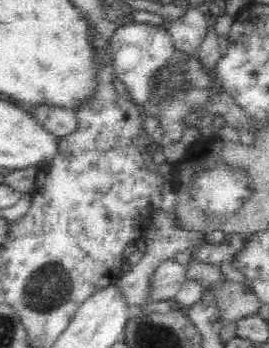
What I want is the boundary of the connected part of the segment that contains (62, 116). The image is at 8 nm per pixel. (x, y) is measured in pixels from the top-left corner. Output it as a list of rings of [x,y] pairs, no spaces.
[[[36,106],[29,108],[32,116],[56,138],[61,139],[78,130],[76,113],[65,108]]]

